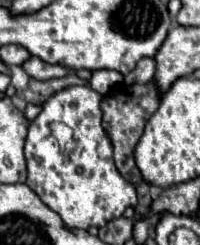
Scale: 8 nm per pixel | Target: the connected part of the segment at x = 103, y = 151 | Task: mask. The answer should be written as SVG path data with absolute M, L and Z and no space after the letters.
M88 85L66 87L64 91L52 95L44 105L40 115L30 123L28 137L24 145L26 165L28 165L28 181L26 185L50 207L54 209L68 227L88 229L90 225L104 227L112 219L122 217L126 207L136 205L136 189L128 183L116 169L112 159L112 141L102 127L102 95Z

